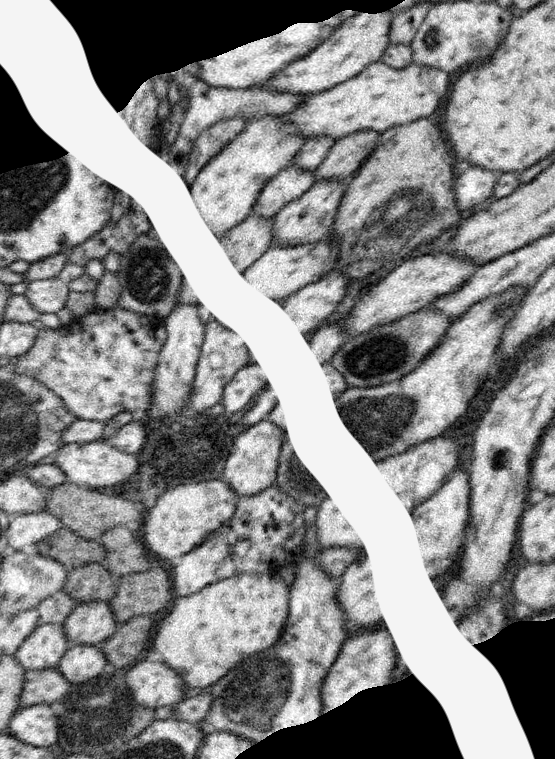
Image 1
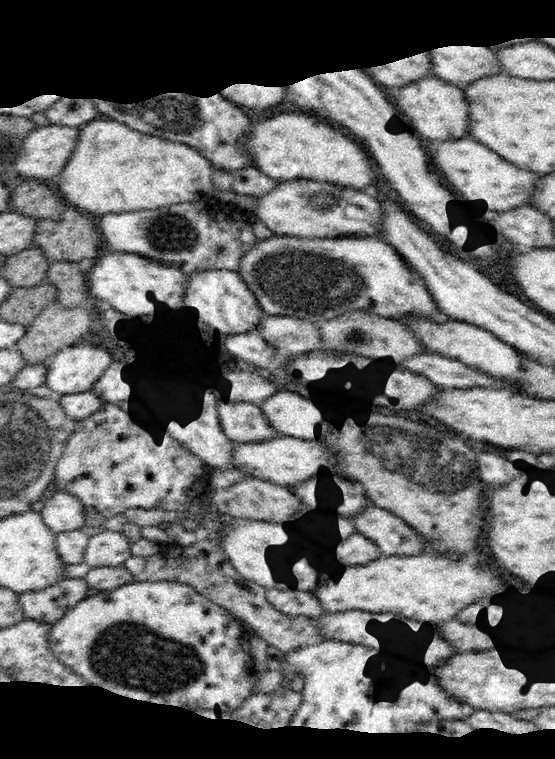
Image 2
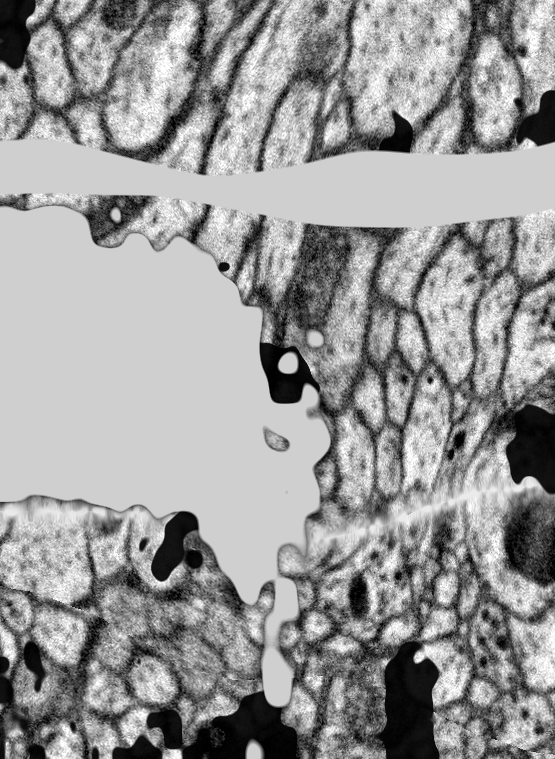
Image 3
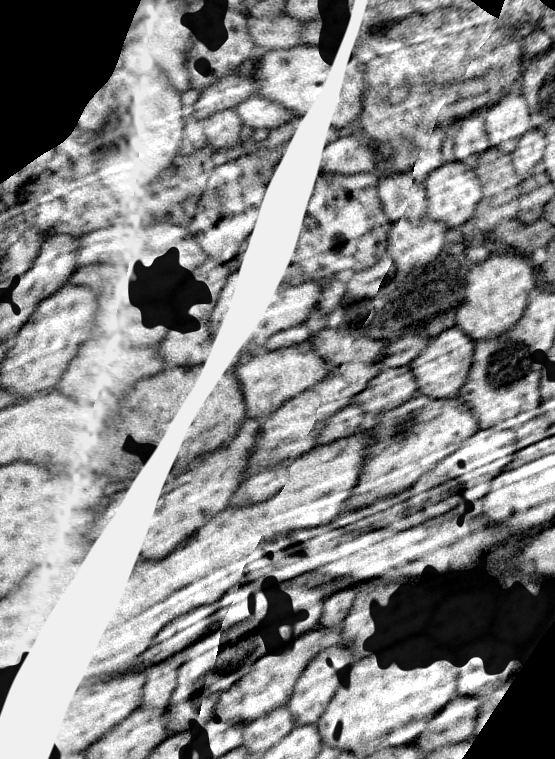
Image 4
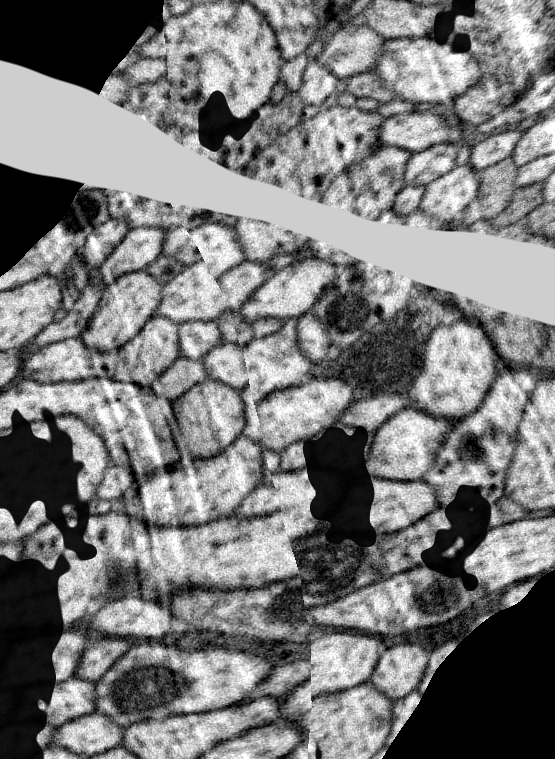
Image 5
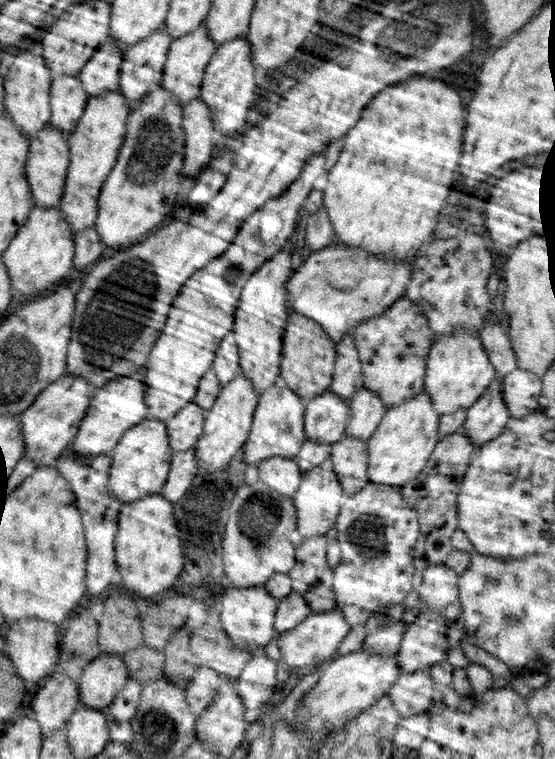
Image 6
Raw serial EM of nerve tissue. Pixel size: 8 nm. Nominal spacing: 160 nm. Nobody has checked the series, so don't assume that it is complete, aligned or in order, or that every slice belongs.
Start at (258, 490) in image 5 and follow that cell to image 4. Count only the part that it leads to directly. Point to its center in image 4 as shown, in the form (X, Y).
(263, 483)

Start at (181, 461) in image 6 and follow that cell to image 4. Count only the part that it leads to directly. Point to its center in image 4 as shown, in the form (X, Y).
(403, 352)

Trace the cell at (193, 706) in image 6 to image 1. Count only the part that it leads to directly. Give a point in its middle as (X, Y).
(28, 528)

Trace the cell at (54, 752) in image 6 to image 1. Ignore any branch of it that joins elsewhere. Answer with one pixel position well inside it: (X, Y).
(46, 686)

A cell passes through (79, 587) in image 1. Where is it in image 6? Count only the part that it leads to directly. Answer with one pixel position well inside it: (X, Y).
(145, 666)

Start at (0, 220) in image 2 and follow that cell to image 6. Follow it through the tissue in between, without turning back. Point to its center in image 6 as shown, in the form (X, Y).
(102, 680)

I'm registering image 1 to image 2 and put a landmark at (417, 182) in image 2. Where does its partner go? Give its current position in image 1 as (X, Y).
(491, 489)

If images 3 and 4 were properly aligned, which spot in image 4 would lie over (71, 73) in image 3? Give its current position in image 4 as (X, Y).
(285, 681)

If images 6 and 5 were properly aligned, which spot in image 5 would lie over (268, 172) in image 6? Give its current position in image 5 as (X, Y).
(116, 569)

